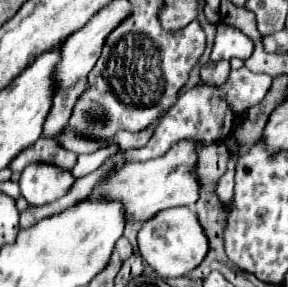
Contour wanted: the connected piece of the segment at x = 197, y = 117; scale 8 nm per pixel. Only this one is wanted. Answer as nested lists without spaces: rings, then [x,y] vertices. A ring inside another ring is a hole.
[[[240,68],[240,70],[230,70],[230,76],[228,80],[222,84],[222,86],[212,86],[212,84],[198,84],[194,86],[192,90],[186,90],[178,102],[174,104],[174,108],[170,108],[170,112],[164,114],[164,118],[158,122],[150,142],[142,148],[136,148],[136,150],[120,150],[118,154],[110,156],[98,170],[90,172],[88,176],[82,176],[78,178],[70,192],[58,200],[54,200],[54,204],[46,204],[42,208],[28,208],[20,214],[20,226],[22,228],[28,228],[28,226],[34,226],[40,218],[44,216],[50,216],[54,212],[62,212],[64,208],[68,208],[70,204],[76,204],[76,200],[88,196],[90,188],[94,188],[112,168],[116,166],[122,166],[126,162],[144,162],[144,160],[152,160],[152,158],[158,158],[158,156],[164,156],[174,144],[182,142],[182,140],[194,140],[194,144],[202,144],[202,146],[208,146],[208,144],[214,144],[214,142],[222,142],[226,140],[226,136],[230,136],[232,128],[242,120],[244,112],[250,110],[252,106],[260,104],[264,100],[264,96],[268,94],[272,86],[272,78],[270,76],[264,76],[264,74],[252,74],[248,68]]]

